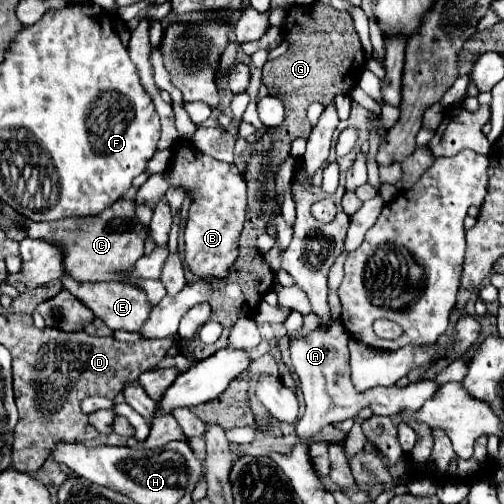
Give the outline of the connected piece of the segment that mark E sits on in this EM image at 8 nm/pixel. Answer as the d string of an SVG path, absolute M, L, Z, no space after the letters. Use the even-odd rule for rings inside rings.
M65 275L61 279L61 283L63 283L65 291L73 293L85 307L89 307L113 331L117 331L117 329L139 331L139 327L147 321L147 317L151 313L151 303L147 301L145 293L141 289L133 287L131 283L117 283L117 281L109 281L109 283L77 283L69 275Z

